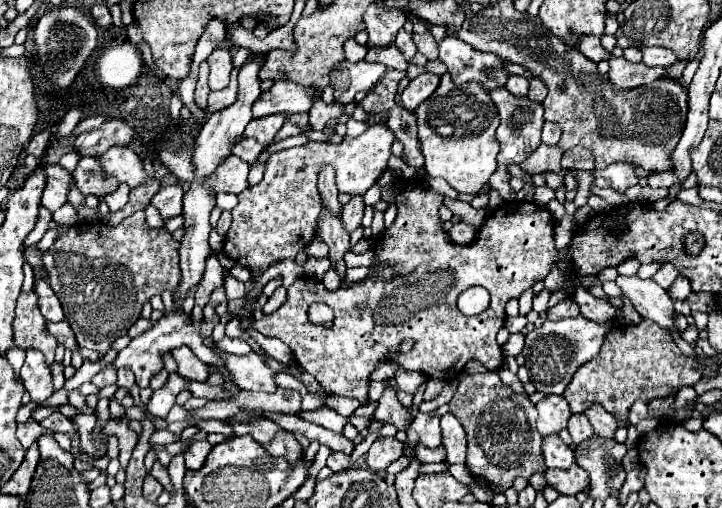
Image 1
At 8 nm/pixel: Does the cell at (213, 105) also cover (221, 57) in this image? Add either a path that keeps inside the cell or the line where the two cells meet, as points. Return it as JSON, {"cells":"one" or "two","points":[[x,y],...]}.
{"cells":"two","points":[[211,92],[221,91],[222,89],[225,89],[228,86],[230,75],[233,71],[233,68]]}

